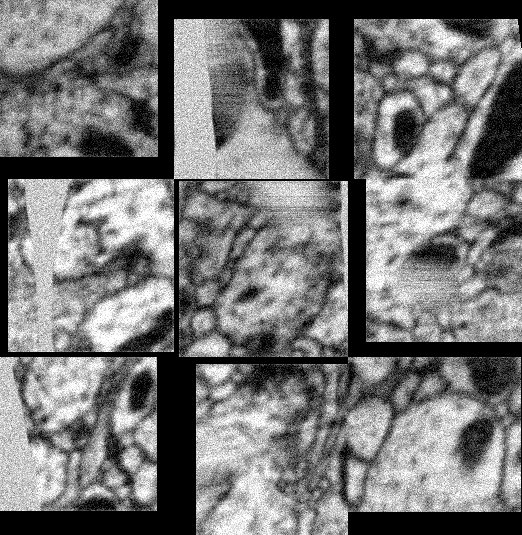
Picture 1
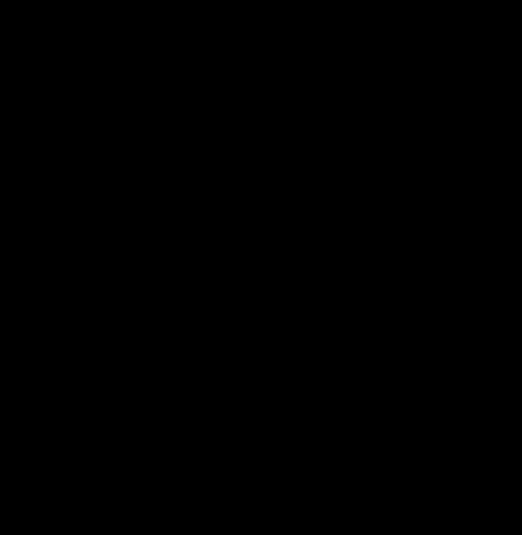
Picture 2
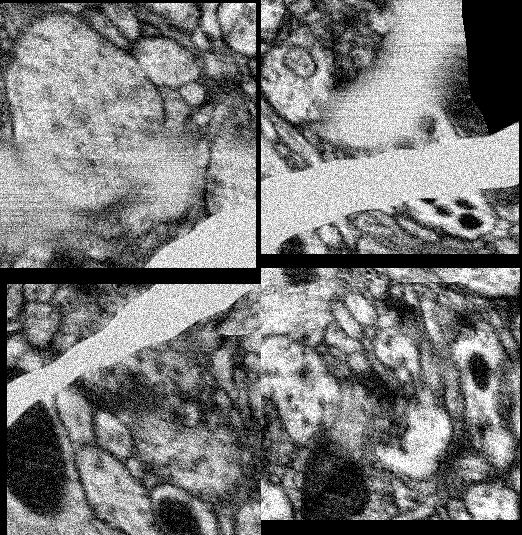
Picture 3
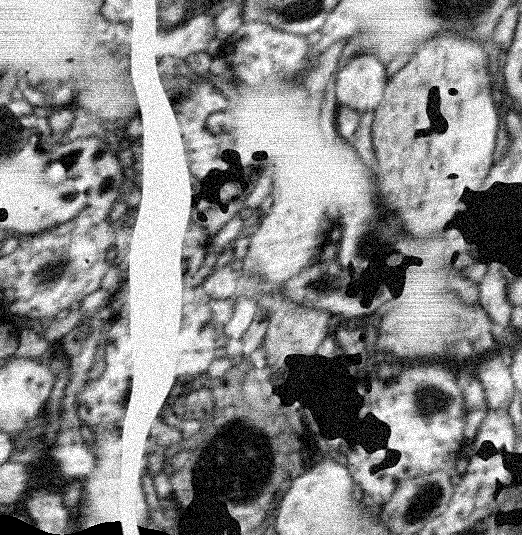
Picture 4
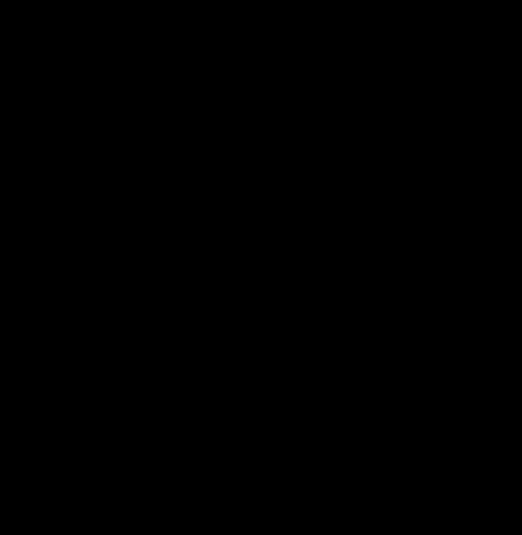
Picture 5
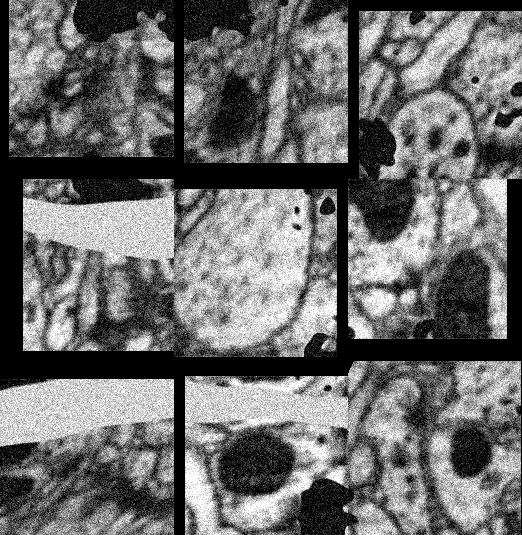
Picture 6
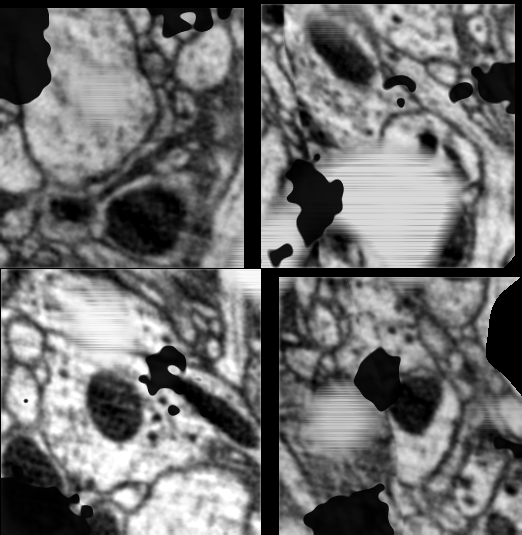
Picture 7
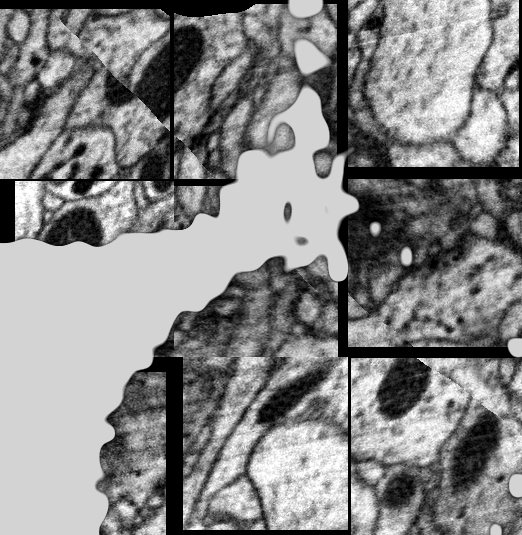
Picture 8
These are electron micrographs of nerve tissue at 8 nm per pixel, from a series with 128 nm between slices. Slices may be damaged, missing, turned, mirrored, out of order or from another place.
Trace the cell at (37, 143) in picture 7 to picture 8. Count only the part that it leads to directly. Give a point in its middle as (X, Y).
(435, 20)

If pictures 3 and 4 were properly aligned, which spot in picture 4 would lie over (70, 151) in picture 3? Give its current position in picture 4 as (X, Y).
(441, 190)

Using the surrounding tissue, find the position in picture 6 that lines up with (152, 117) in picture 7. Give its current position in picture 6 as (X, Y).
(180, 264)

